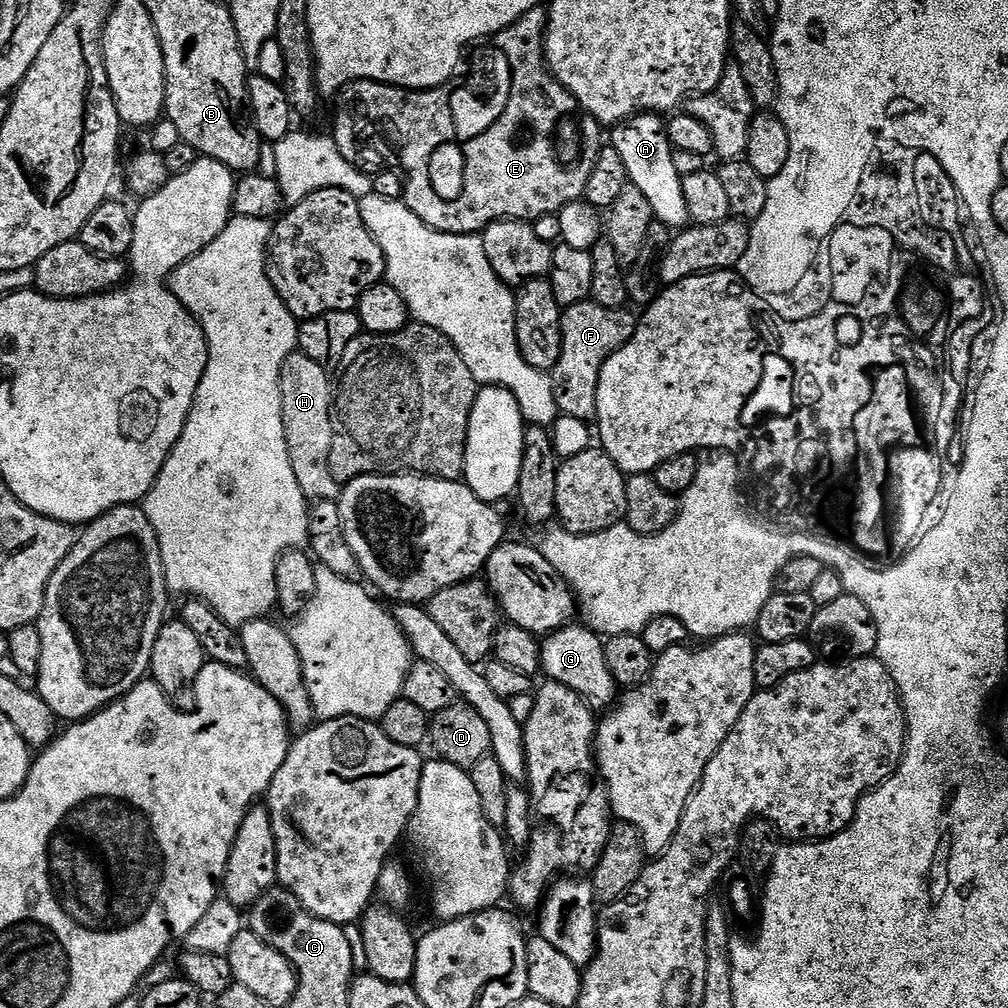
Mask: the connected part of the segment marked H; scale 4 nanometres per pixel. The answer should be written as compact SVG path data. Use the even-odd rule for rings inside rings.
M295 351L286 358L280 371L280 397L282 398L282 422L286 434L286 446L290 454L290 466L294 466L294 478L302 486L309 501L339 501L341 485L330 474L330 442L332 441L333 381L328 381L329 369L323 368L314 358L302 351Z

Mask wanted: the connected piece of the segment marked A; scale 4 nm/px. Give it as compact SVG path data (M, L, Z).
M637 113L628 117L611 129L610 146L622 157L626 165L628 183L638 186L650 202L650 210L657 221L669 224L672 230L683 230L689 227L686 197L682 194L682 182L673 162L673 147L669 142L667 123L657 113Z

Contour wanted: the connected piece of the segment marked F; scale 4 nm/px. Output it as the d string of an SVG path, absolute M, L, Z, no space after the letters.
M595 302L575 304L563 309L562 354L550 373L554 386L554 398L561 413L570 418L589 422L596 419L598 402L598 378L602 366L634 334L638 320L628 313L627 307L607 308Z

